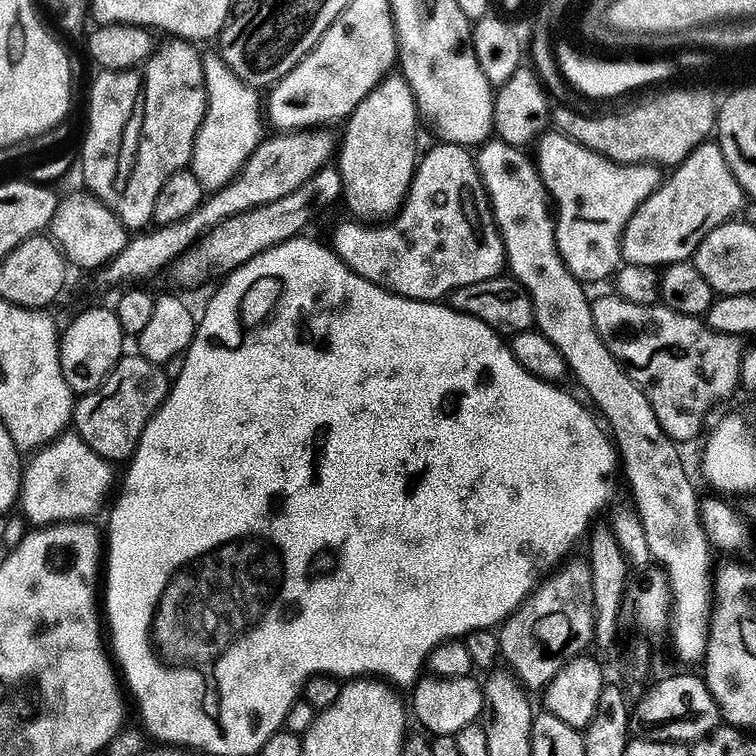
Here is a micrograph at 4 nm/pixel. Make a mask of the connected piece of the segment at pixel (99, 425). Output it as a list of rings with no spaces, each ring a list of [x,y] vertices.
[[[125,354],[120,357],[116,368],[106,378],[106,382],[98,390],[81,395],[74,404],[74,431],[76,435],[83,438],[86,446],[94,450],[109,462],[127,462],[131,460],[132,455],[136,453],[136,448],[140,445],[142,434],[146,426],[156,417],[160,407],[164,404],[164,399],[170,391],[170,376],[168,376],[163,367],[158,364],[146,362],[146,358],[139,354]]]

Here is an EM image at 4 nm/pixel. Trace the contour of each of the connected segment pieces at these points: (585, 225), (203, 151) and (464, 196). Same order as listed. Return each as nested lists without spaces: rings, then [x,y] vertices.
[[[555,130],[545,131],[535,148],[534,161],[540,169],[540,178],[554,205],[560,257],[564,259],[565,266],[576,275],[577,280],[596,280],[600,276],[600,263],[603,260],[621,259],[620,243],[626,226],[630,218],[634,218],[636,211],[662,187],[661,169],[655,164],[616,164]]]
[[[205,51],[202,59],[208,91],[208,109],[198,130],[198,138],[194,142],[190,170],[196,175],[198,182],[202,182],[205,190],[214,193],[226,187],[244,169],[250,154],[254,154],[256,147],[265,139],[266,133],[262,123],[261,93],[252,85],[242,82],[238,74],[234,74],[220,57],[219,51]]]
[[[440,142],[435,146],[437,148],[430,149],[425,160],[423,157],[419,161],[416,176],[412,179],[412,189],[408,191],[400,213],[379,226],[348,218],[345,224],[333,230],[333,240],[330,240],[331,247],[340,255],[346,267],[371,284],[377,284],[395,296],[405,296],[407,300],[435,301],[440,292],[440,280],[435,272],[452,272],[451,287],[461,288],[474,286],[474,282],[497,279],[506,268],[504,243],[492,216],[488,191],[476,169],[475,155],[457,144]]]

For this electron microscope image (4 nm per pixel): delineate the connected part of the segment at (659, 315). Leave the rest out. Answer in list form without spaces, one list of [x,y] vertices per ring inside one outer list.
[[[611,295],[593,303],[596,333],[606,342],[610,354],[614,354],[617,362],[626,369],[628,377],[644,391],[646,398],[650,398],[650,406],[654,406],[654,414],[658,422],[662,422],[662,430],[666,430],[669,438],[680,446],[685,446],[691,440],[699,441],[705,431],[708,411],[715,404],[730,399],[740,388],[740,367],[746,351],[745,341],[739,336],[715,332],[703,319],[678,314],[656,304],[635,304],[621,300],[619,295]]]

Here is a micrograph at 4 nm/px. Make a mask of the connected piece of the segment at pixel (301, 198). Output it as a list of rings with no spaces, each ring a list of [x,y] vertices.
[[[329,166],[318,170],[318,174],[314,174],[302,187],[294,190],[294,194],[278,202],[270,202],[266,206],[246,210],[211,229],[207,236],[193,244],[175,261],[177,282],[196,284],[199,280],[206,279],[215,268],[221,268],[224,274],[235,272],[246,262],[258,258],[258,254],[266,254],[266,250],[282,246],[287,240],[297,239],[303,233],[300,231],[307,226],[312,215],[315,214],[316,204],[320,208],[328,208],[336,203],[339,205],[343,194],[344,183],[340,177],[339,167]]]

